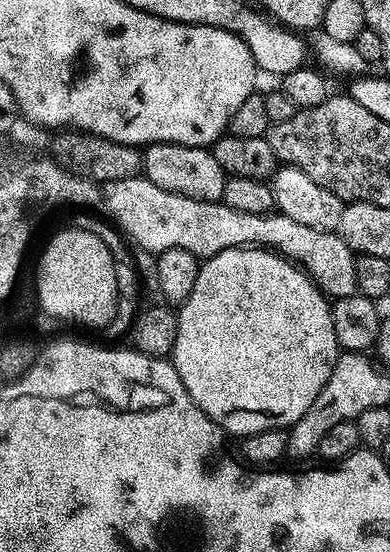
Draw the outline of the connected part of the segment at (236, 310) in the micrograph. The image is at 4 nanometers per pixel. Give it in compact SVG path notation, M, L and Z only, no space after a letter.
M230 248L221 250L216 256L206 257L199 265L197 282L193 285L193 294L178 309L179 321L177 322L177 342L173 346L169 357L174 364L181 382L185 382L185 390L189 390L189 398L197 402L197 406L217 426L221 426L228 437L242 438L249 434L257 434L261 430L273 430L274 428L290 429L317 402L317 394L329 382L329 374L333 374L333 366L337 362L341 351L337 342L337 330L333 326L333 314L331 313L332 301L323 295L322 290L311 281L311 277L285 256L279 255L274 250L265 248Z

